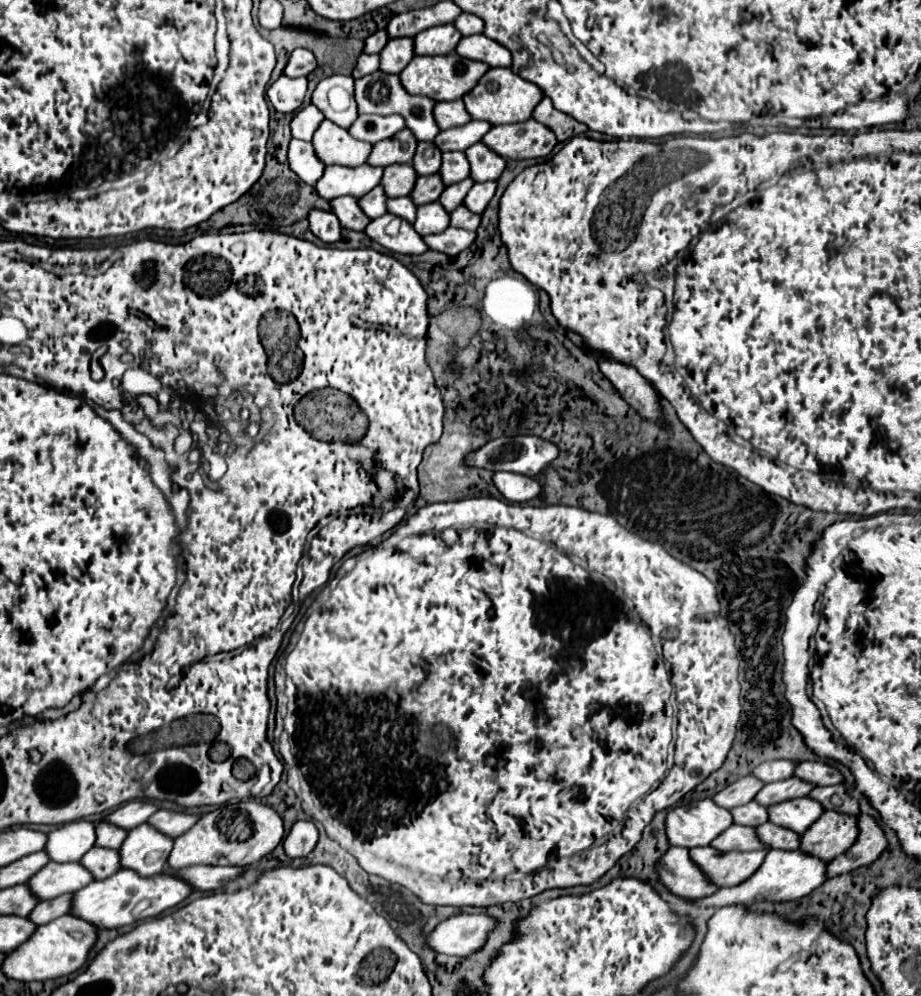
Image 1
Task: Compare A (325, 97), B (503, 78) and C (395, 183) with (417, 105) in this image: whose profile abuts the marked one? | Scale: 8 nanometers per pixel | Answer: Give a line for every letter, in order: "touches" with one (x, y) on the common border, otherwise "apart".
A: touches (354, 98)
B: apart
C: apart

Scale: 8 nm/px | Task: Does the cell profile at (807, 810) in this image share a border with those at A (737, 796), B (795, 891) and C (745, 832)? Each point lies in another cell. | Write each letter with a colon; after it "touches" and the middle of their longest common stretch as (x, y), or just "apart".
A: apart
B: apart
C: apart

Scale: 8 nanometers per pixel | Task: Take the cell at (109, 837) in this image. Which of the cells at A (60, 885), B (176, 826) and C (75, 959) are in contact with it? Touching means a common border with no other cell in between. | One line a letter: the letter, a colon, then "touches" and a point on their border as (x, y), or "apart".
A: apart
B: apart
C: apart

